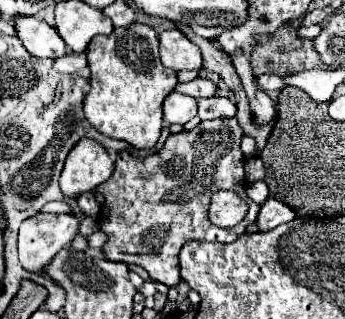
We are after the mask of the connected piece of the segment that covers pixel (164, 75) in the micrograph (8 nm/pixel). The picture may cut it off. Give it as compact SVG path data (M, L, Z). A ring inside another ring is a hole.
M139 21L131 23L129 27L115 27L111 35L97 35L87 45L87 61L91 67L91 91L83 101L85 119L105 133L107 137L125 139L137 149L153 149L159 135L161 135L161 121L163 121L163 101L175 89L177 75L173 69L163 67L159 61L159 39L157 33Z

